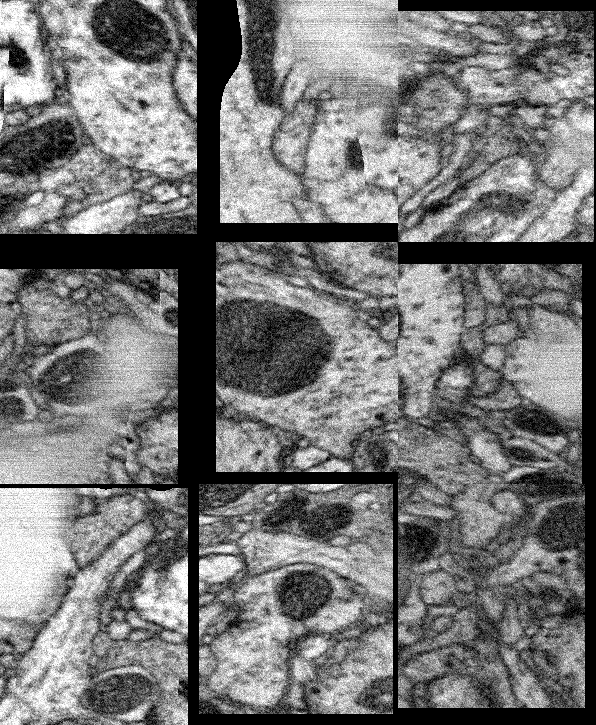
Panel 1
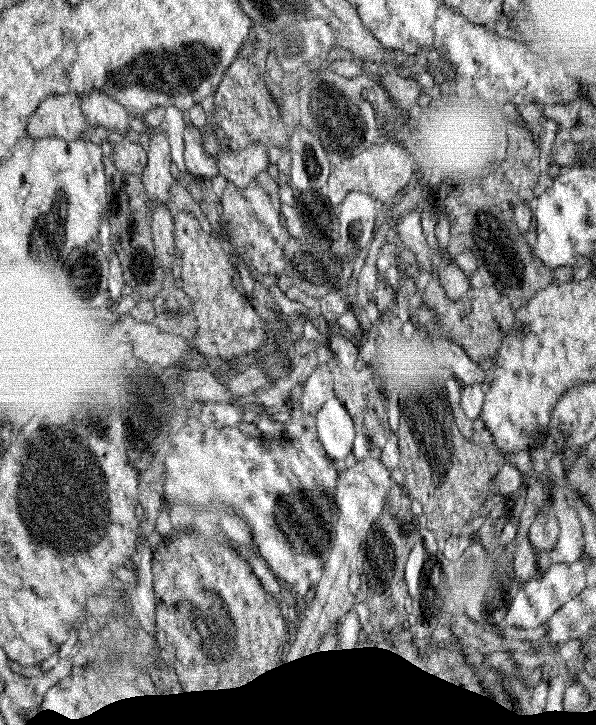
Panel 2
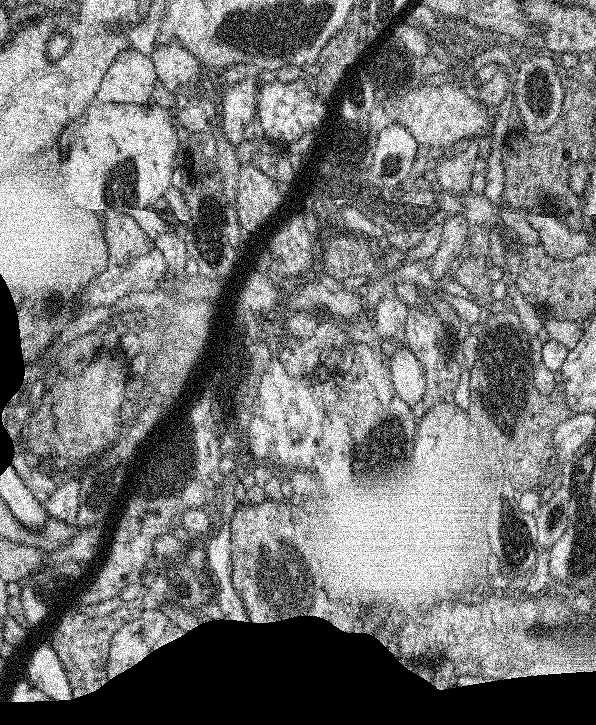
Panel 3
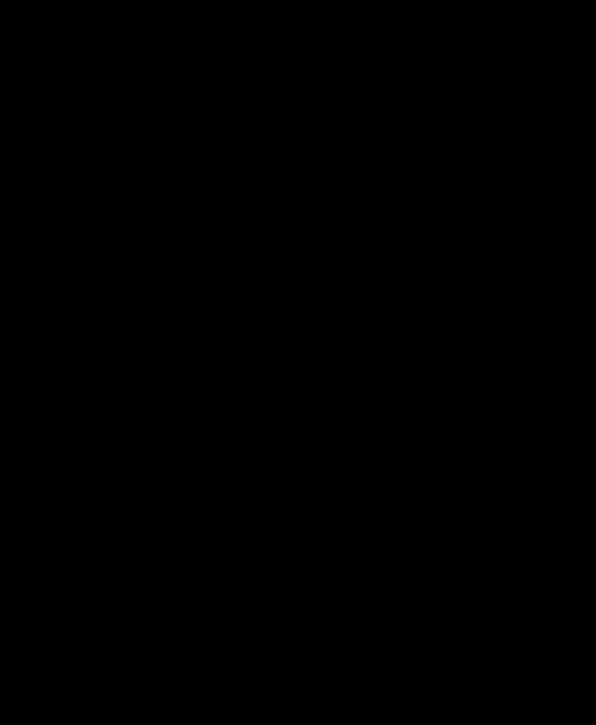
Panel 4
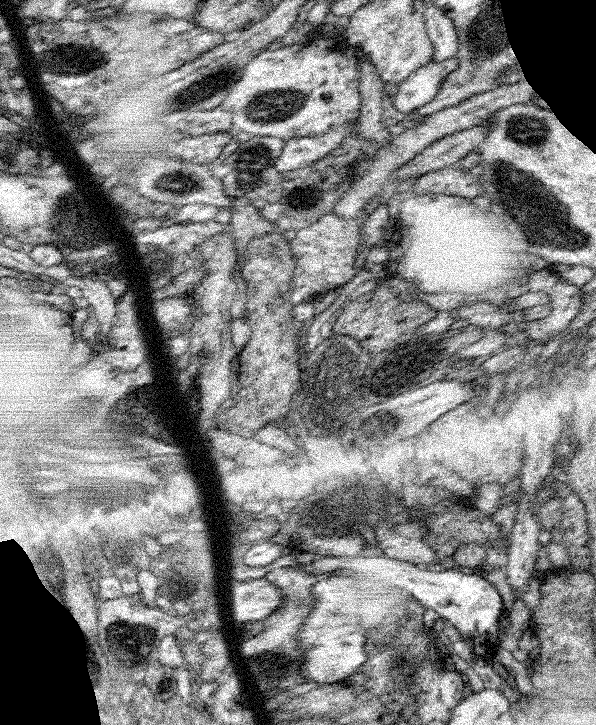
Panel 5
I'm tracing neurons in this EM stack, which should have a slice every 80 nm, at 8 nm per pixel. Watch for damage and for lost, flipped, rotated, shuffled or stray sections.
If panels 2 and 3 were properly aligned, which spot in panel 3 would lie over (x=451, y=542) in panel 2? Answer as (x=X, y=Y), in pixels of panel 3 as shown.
(x=530, y=491)

